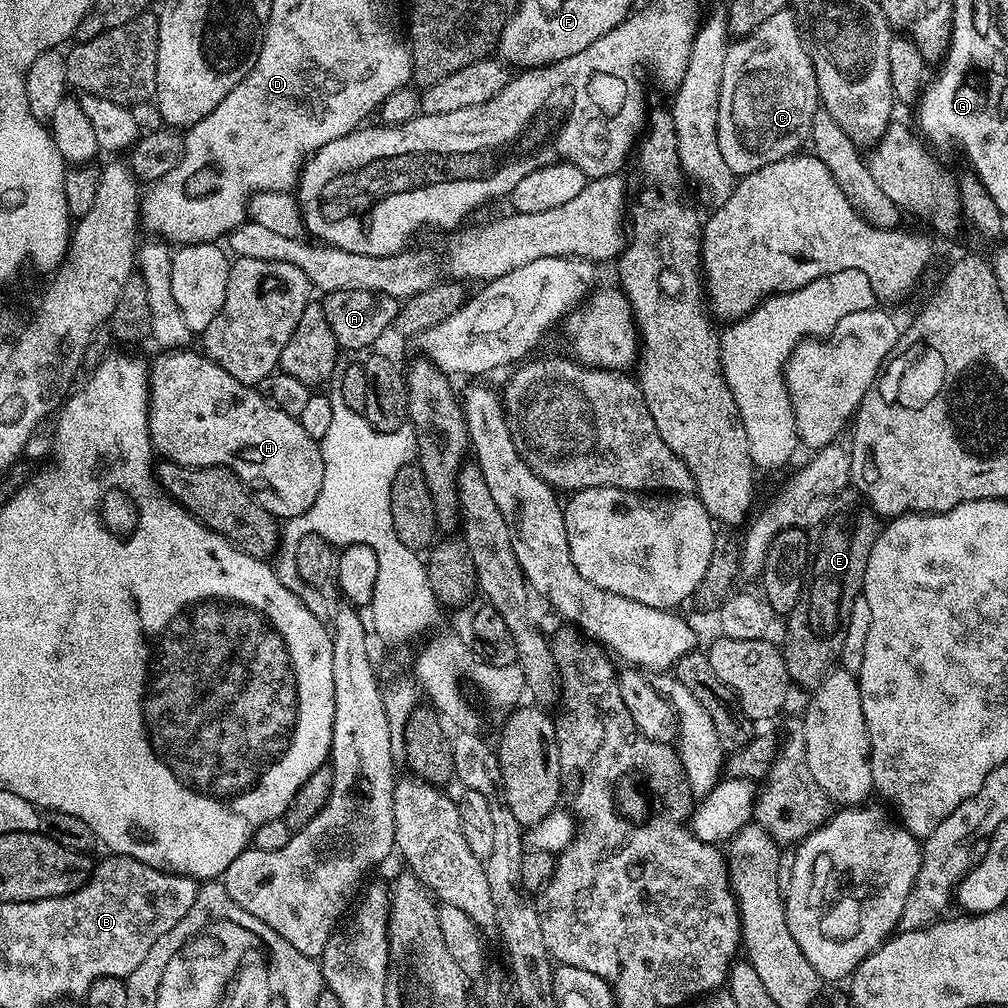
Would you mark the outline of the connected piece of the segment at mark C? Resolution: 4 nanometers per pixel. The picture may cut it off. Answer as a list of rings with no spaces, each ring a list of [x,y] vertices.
[[[795,12],[770,14],[749,36],[729,43],[718,94],[717,144],[733,177],[749,176],[754,170],[762,170],[762,166],[770,166],[770,162],[797,155],[803,149],[800,147],[809,143],[810,126],[820,107],[814,66]]]

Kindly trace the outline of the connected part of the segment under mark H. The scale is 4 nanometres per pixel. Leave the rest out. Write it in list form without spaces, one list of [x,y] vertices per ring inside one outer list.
[[[164,350],[159,353],[160,357],[156,361],[151,361],[148,369],[148,429],[150,430],[153,449],[163,459],[173,460],[174,463],[182,466],[190,466],[191,468],[229,468],[244,483],[244,487],[251,492],[257,502],[270,515],[279,518],[281,521],[287,522],[293,520],[295,516],[306,514],[306,510],[310,510],[310,506],[314,506],[314,498],[318,498],[318,490],[322,490],[324,463],[322,462],[318,441],[310,438],[310,434],[306,434],[306,430],[302,430],[297,417],[282,414],[282,410],[278,410],[273,404],[266,402],[266,398],[262,398],[255,387],[238,382],[238,378],[230,378],[230,374],[226,374],[226,370],[222,370],[222,366],[218,366],[213,360],[209,360],[207,356],[199,351],[196,351],[197,353],[192,351]]]

